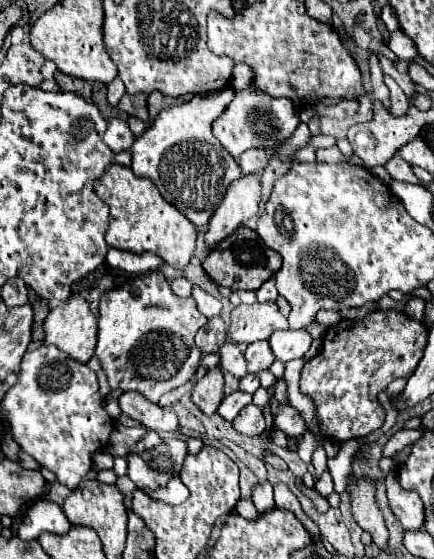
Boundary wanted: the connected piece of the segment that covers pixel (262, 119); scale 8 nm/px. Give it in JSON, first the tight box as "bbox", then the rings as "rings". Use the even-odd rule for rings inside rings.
{"bbox":[213,86,299,158],"rings":[[[249,86],[239,90],[229,110],[225,110],[221,118],[217,118],[217,122],[213,124],[213,136],[233,158],[239,158],[239,154],[251,146],[263,146],[271,150],[277,142],[287,140],[297,128],[297,124],[299,114],[291,106],[289,98],[267,98],[267,94],[259,94]]]}

